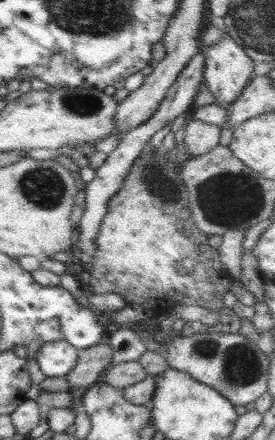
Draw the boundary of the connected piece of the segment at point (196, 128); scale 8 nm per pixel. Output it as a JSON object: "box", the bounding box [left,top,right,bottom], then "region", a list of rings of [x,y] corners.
{"box":[184,118,220,156],"region":[[[190,118],[184,134],[187,153],[197,156],[214,149],[220,141],[220,130],[210,123],[202,123]]]}

